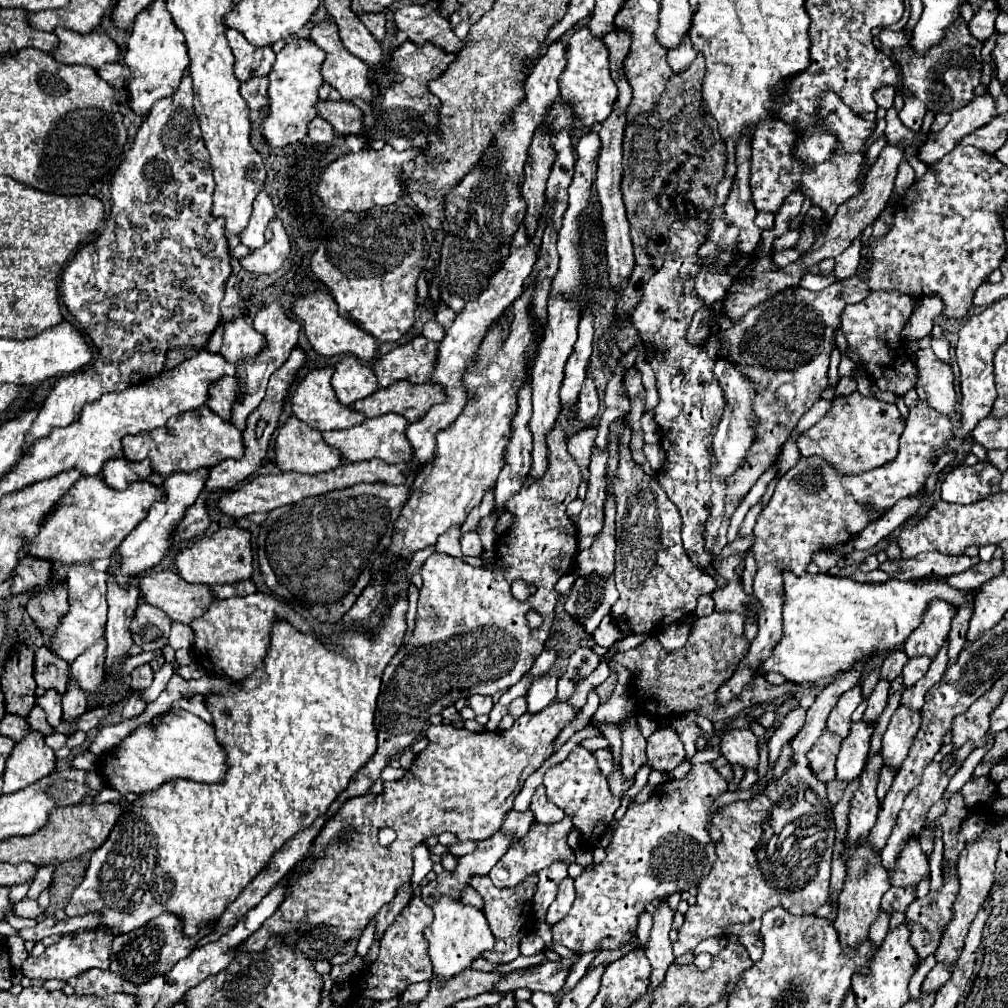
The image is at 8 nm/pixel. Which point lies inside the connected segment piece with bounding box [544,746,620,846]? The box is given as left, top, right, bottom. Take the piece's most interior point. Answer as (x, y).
(576, 786)

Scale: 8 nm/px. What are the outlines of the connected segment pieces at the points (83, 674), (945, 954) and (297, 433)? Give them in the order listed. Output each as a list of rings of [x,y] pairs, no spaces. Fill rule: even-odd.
[[[100,638],[96,644],[86,648],[74,664],[72,664],[72,674],[76,682],[92,694],[100,692],[100,684],[104,682],[104,660],[106,660],[106,642]]]
[[[976,840],[968,842],[962,854],[958,856],[958,874],[960,874],[960,890],[956,896],[956,902],[952,904],[952,920],[944,928],[942,942],[936,950],[936,960],[938,962],[950,962],[954,964],[958,960],[958,954],[962,952],[964,938],[968,934],[968,928],[972,920],[976,918],[978,910],[982,908],[982,902],[986,900],[986,894],[992,890],[994,884],[994,864],[998,858],[998,842],[994,840]]]
[[[290,416],[280,428],[278,428],[278,436],[276,436],[276,444],[274,444],[274,464],[282,470],[282,472],[302,472],[302,474],[320,474],[326,470],[332,470],[334,466],[342,464],[342,458],[338,458],[338,454],[334,454],[334,450],[330,450],[324,442],[322,442],[322,434],[314,428],[304,426],[304,422],[298,422],[298,418]]]

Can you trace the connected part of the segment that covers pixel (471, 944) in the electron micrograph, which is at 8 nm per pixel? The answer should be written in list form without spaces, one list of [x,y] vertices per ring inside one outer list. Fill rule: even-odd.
[[[442,896],[432,906],[434,920],[424,928],[424,936],[430,942],[430,958],[434,964],[434,974],[440,978],[452,978],[454,974],[470,968],[470,962],[476,960],[482,952],[494,948],[494,936],[488,928],[486,916],[468,904],[462,904],[460,900],[454,900],[450,896]]]

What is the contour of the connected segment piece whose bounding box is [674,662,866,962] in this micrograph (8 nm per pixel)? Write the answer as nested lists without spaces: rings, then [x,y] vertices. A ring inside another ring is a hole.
[[[856,662],[846,674],[840,674],[832,684],[828,684],[814,700],[814,704],[806,712],[806,724],[804,728],[796,734],[792,740],[792,750],[794,750],[794,766],[786,770],[786,774],[778,782],[770,782],[764,790],[764,794],[754,796],[752,800],[742,800],[742,802],[732,802],[728,806],[718,808],[718,812],[712,818],[712,824],[722,830],[722,840],[716,844],[716,862],[710,870],[710,874],[698,884],[698,896],[696,904],[688,908],[686,920],[682,928],[678,930],[678,942],[674,942],[674,956],[682,956],[684,952],[694,952],[696,946],[710,936],[740,936],[740,942],[748,948],[750,958],[756,962],[762,956],[762,942],[758,940],[760,932],[760,918],[766,910],[774,906],[786,906],[792,910],[792,914],[802,914],[802,912],[816,912],[828,898],[828,886],[830,886],[830,862],[832,862],[832,846],[834,846],[834,816],[832,816],[832,806],[826,798],[826,784],[818,782],[814,774],[810,774],[810,768],[806,766],[806,750],[814,746],[818,740],[818,734],[826,728],[826,718],[830,710],[836,706],[838,696],[844,694],[846,690],[854,688],[860,680],[860,674],[864,670],[866,662]],[[794,804],[800,806],[800,818],[794,822],[796,830],[786,838],[786,842],[780,840],[780,834],[772,828],[772,810],[778,806],[792,808]]]

